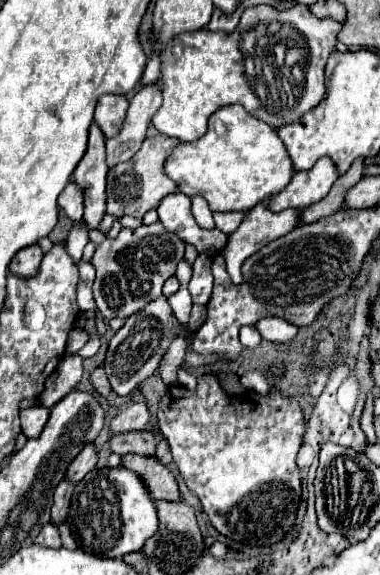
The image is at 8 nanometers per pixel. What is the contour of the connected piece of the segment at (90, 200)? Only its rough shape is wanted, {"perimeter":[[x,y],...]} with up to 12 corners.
{"perimeter":[[93,123],[71,181],[89,229],[105,215],[105,135]]}

